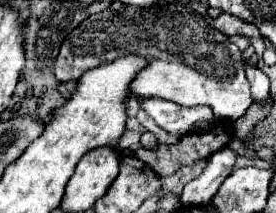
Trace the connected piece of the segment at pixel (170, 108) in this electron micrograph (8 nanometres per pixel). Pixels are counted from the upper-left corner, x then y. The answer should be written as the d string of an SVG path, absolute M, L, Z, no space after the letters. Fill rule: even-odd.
M146 97L146 99L138 99L142 109L156 121L158 127L162 127L166 133L170 135L186 135L198 121L212 121L214 115L210 113L210 109L206 107L182 107L182 105L174 105L170 101L164 99L156 99L156 97Z

